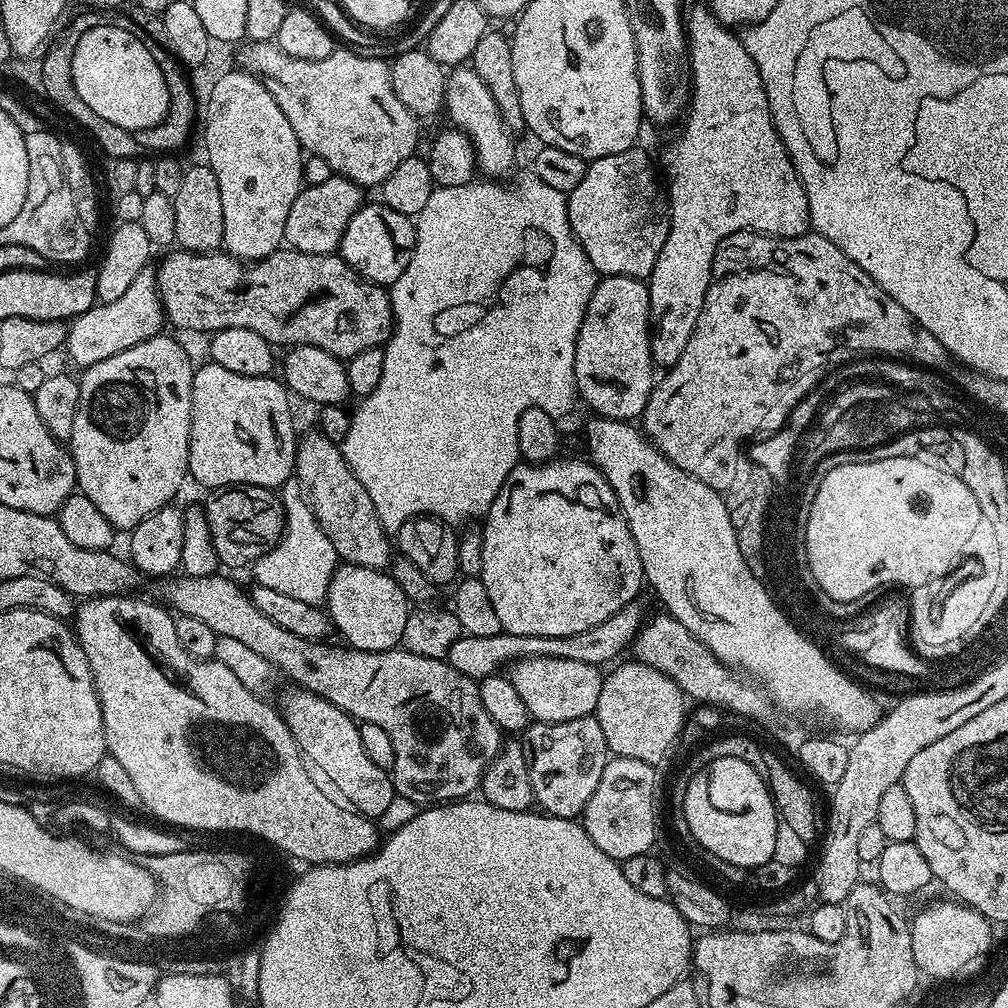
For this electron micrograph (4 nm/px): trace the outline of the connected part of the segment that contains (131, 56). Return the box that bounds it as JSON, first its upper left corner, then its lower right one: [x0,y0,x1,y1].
[70,24,168,134]

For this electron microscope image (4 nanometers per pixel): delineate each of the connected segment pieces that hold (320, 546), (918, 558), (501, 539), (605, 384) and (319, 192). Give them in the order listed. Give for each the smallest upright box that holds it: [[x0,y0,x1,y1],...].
[[254,486,338,605],[805,456,982,605],[479,458,646,636],[574,276,654,422],[284,174,362,256]]

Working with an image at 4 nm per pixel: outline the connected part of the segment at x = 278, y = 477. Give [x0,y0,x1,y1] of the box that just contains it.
[189,362,298,490]

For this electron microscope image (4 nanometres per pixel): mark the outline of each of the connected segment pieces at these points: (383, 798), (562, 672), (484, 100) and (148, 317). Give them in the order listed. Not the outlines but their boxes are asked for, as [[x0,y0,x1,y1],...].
[[282,690,394,818],[506,656,604,724],[444,66,516,178],[66,267,165,370]]

